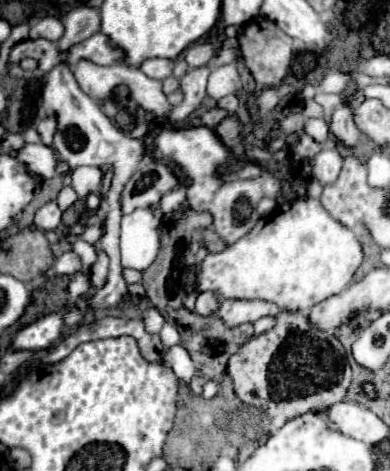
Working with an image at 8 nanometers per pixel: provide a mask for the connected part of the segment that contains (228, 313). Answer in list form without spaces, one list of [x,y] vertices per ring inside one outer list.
[[[225,300],[223,312],[219,314],[227,326],[239,326],[243,322],[257,322],[263,316],[277,316],[279,306],[263,300]]]

